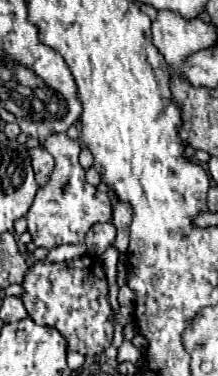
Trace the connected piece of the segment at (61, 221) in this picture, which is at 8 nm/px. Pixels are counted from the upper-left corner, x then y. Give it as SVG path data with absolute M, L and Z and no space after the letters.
M51 134L43 142L43 148L53 154L55 170L49 184L37 192L35 202L27 212L33 244L49 250L61 244L83 244L85 232L93 224L111 222L111 200L107 194L97 192L95 186L85 182L85 170L79 163L81 146L77 140L71 140L67 134Z

